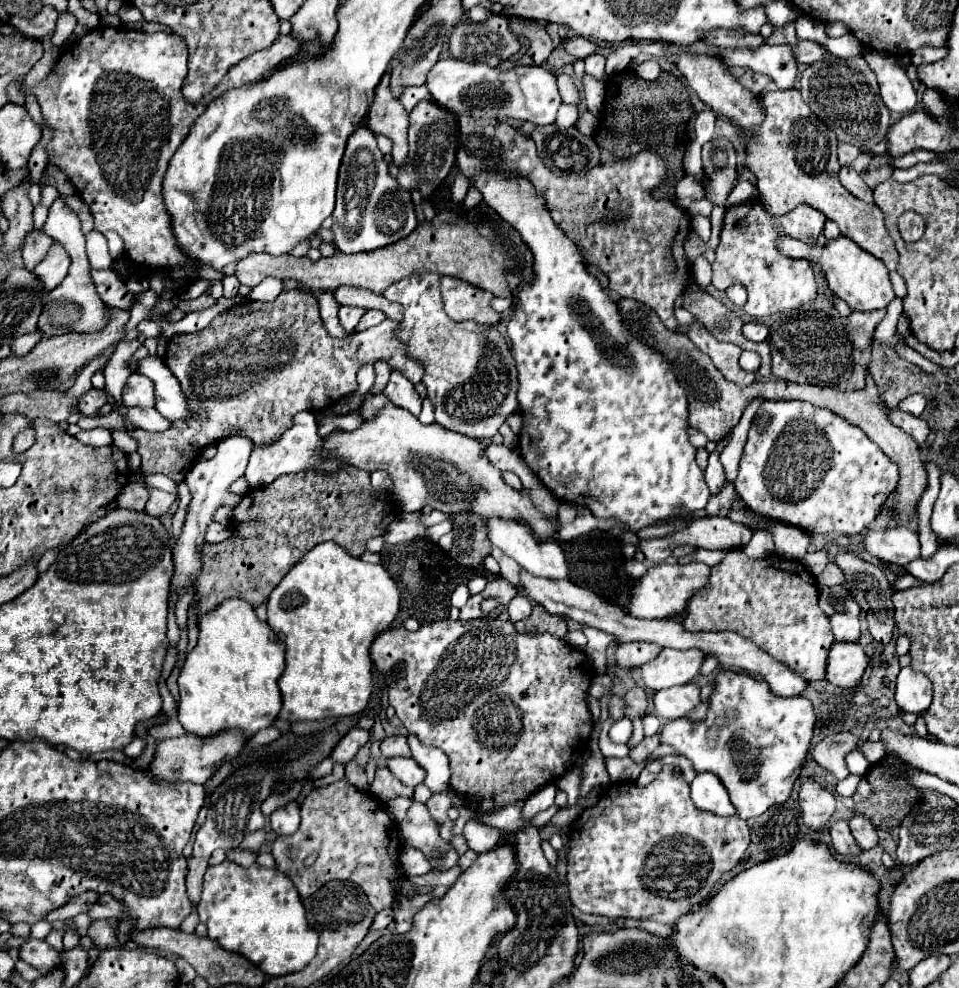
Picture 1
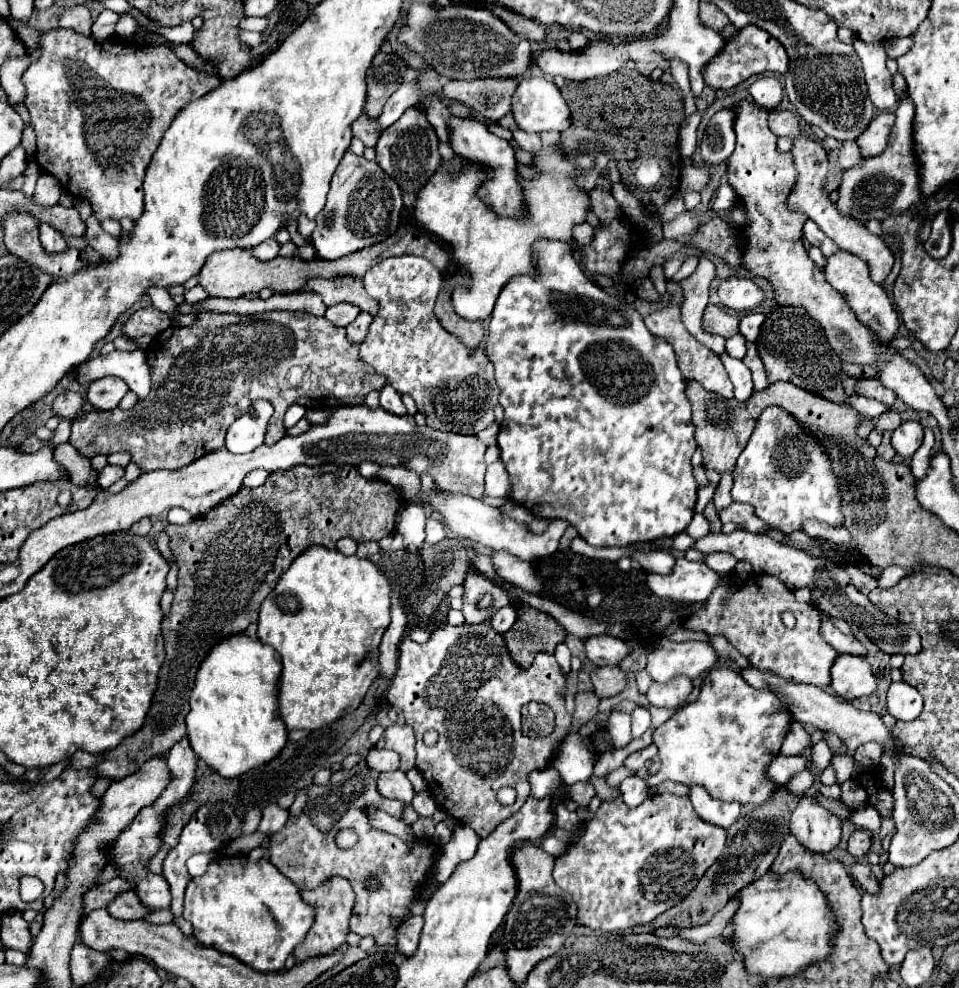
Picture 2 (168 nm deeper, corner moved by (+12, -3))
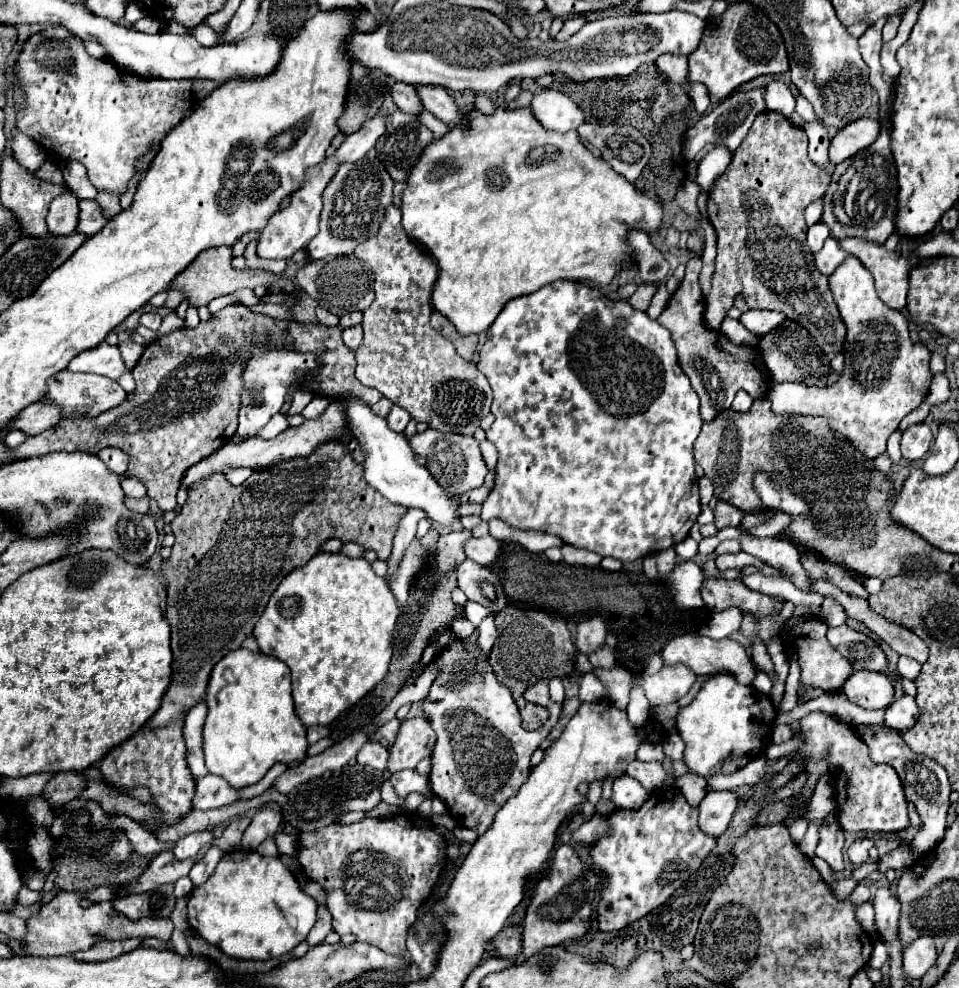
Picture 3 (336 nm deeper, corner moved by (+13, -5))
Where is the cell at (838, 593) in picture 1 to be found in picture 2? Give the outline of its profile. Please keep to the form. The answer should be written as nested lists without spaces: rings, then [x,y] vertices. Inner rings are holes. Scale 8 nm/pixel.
[[[823,620],[821,622],[821,636],[839,652],[839,654],[853,654],[853,656],[867,656],[867,648],[863,642],[859,642],[853,634],[843,634],[837,630],[831,622]]]

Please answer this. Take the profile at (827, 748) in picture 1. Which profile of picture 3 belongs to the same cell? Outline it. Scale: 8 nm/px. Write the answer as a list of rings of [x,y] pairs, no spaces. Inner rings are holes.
[[[780,724],[774,728],[774,734],[772,734],[772,742],[774,744],[782,744],[782,742],[788,742],[792,738],[792,730],[788,728],[788,724]]]

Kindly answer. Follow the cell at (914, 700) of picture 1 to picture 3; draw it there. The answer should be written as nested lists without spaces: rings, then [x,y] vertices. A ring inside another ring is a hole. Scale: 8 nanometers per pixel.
[[[902,696],[886,708],[884,724],[892,726],[894,730],[906,730],[916,720],[918,720],[918,708],[916,708],[916,702],[912,696]]]

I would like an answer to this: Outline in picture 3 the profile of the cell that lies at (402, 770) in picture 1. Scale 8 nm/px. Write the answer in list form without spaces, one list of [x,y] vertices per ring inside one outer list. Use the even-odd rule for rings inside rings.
[[[366,742],[360,748],[356,760],[358,760],[358,764],[370,766],[370,768],[380,770],[380,772],[388,768],[388,752],[386,752],[386,748],[380,742]]]

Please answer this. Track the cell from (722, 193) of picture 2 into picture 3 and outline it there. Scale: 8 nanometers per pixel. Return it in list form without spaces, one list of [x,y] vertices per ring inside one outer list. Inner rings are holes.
[[[716,146],[712,148],[698,164],[696,164],[696,170],[694,170],[694,178],[688,178],[692,180],[702,192],[710,192],[712,186],[716,184],[716,180],[724,174],[726,166],[730,164],[730,158],[732,158],[732,152],[726,148],[726,146]]]

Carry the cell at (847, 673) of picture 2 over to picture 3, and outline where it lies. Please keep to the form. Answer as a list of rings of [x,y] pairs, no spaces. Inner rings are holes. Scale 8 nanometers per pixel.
[[[854,670],[852,678],[844,682],[842,692],[846,698],[862,708],[888,708],[894,696],[892,682],[886,674],[872,670]]]

